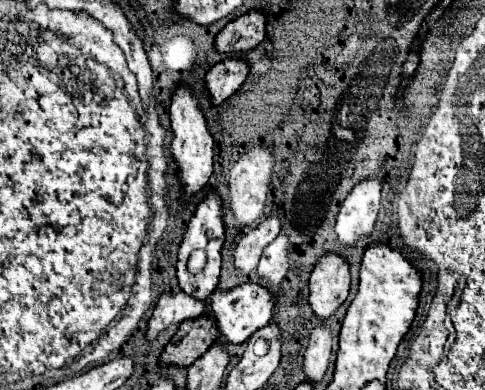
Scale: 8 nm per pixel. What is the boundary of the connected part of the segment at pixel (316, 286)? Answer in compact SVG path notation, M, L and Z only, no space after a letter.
M326 252L318 258L310 276L310 306L320 318L328 318L350 290L350 262L344 256Z

